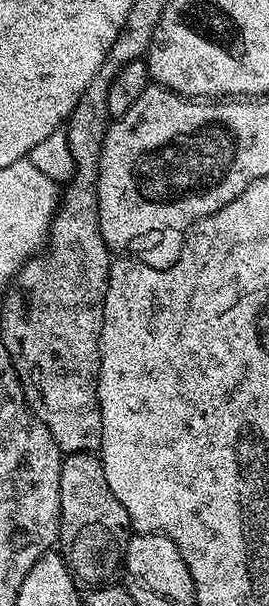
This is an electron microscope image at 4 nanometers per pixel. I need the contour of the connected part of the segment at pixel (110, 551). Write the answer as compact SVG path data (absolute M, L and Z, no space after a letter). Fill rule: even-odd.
M90 451L64 454L57 547L76 584L92 589L114 580L114 575L120 574L130 525L121 501L113 497L113 489L109 489L109 481L105 481L103 460L98 454Z

